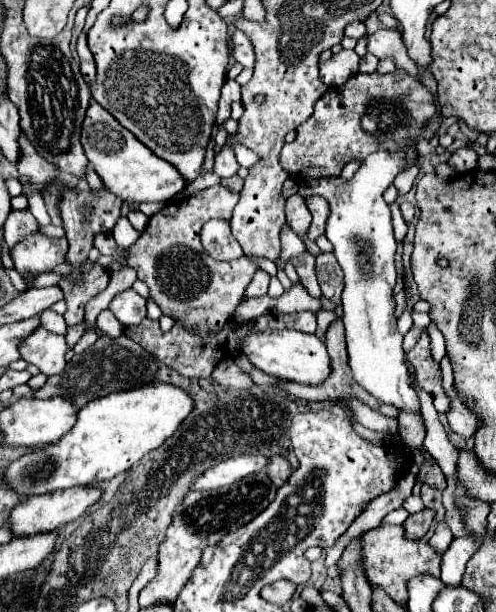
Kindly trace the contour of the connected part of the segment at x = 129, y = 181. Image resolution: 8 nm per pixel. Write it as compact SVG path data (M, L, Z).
M94 99L86 111L82 125L82 147L92 165L92 169L104 181L104 187L126 203L146 203L146 201L168 201L186 187L186 179L178 175L178 169L170 167L164 159L158 159L146 145L138 143L130 131L126 131L104 107Z

